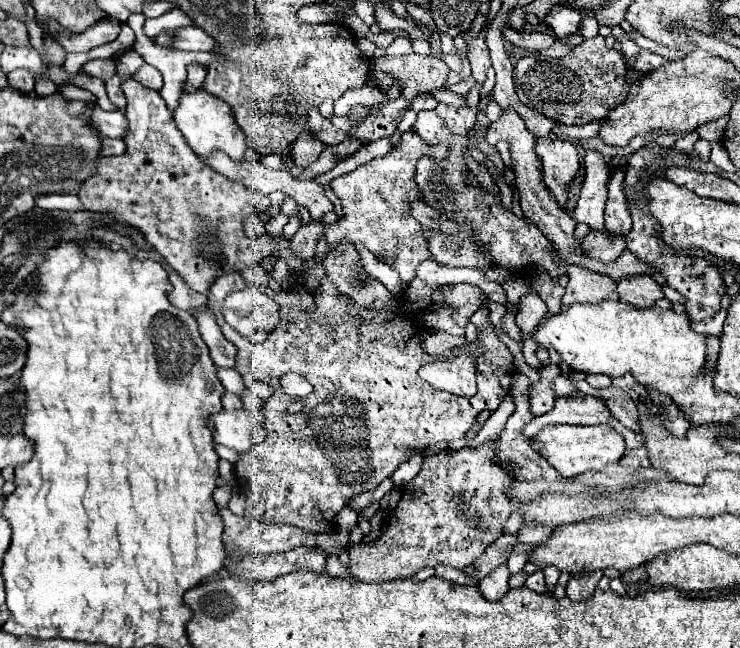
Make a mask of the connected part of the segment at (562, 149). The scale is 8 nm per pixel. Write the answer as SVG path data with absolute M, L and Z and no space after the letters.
M538 138L536 154L542 160L544 182L548 190L554 194L560 206L568 200L568 182L574 180L580 168L578 148L572 142L556 140L556 138Z

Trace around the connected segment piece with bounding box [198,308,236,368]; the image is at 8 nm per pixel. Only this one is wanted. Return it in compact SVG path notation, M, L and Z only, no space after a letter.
M206 308L206 316L198 320L198 328L206 346L210 348L214 364L218 368L232 368L236 358L236 346L222 336L220 328L214 324L214 316L210 316L210 308Z

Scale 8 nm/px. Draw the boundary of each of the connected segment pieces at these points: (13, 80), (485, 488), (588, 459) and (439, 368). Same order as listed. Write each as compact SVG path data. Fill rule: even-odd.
M18 70L18 72L10 72L8 74L8 84L24 94L30 94L34 90L34 76L30 76L30 72L26 70Z
M494 440L478 448L462 448L454 452L438 452L426 456L422 470L402 488L402 500L386 516L386 524L378 542L350 548L350 570L356 580L362 582L388 582L396 578L412 578L418 570L430 566L452 566L464 568L472 564L498 536L502 536L502 526L510 516L510 500L504 496L504 488L510 484L510 476L494 464Z
M608 424L596 426L546 426L532 438L532 448L554 466L562 478L574 478L578 474L590 470L602 470L604 466L618 462L620 456L626 452L626 442L622 434L618 434Z
M454 356L440 362L430 362L420 368L420 376L438 390L474 396L476 394L476 358Z

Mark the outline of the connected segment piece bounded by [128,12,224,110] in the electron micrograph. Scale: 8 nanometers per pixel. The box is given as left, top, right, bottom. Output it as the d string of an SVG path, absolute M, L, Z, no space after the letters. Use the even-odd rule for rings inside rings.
M132 12L128 18L128 24L136 32L134 50L144 58L146 64L150 64L162 72L164 86L160 90L160 96L172 110L174 104L178 102L182 82L186 78L186 66L192 62L200 62L200 64L208 66L214 61L224 61L224 58L210 52L174 52L172 48L162 48L162 46L154 44L148 36L144 36L144 32L142 32L144 20L146 18L142 12Z

